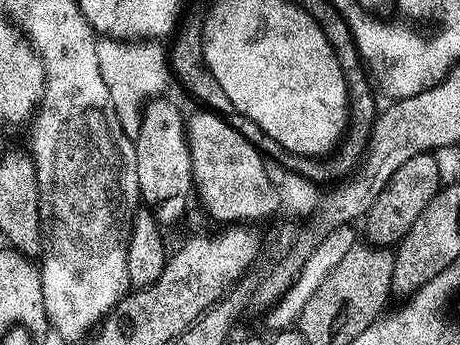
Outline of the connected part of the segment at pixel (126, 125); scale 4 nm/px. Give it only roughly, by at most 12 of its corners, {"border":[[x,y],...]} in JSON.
{"border":[[97,41],[100,76],[125,134],[172,82],[156,42]]}

